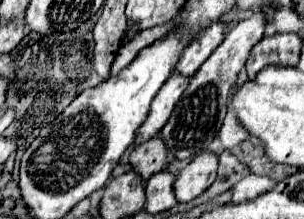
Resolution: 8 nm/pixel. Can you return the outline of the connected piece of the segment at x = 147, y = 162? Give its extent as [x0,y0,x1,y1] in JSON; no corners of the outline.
[129,133,167,181]

